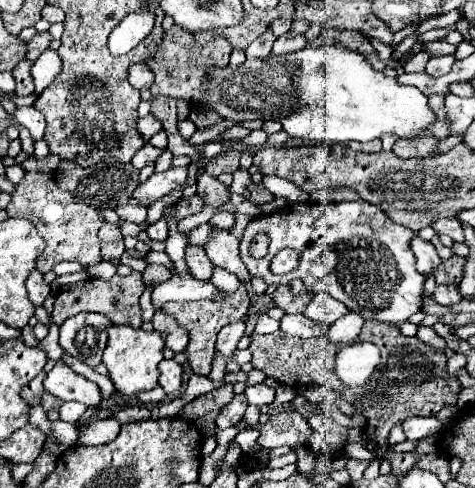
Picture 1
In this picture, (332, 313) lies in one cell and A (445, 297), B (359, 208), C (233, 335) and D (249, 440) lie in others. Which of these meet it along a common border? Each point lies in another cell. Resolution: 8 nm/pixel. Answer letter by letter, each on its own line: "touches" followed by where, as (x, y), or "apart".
A: apart
B: touches (334, 298)
C: apart
D: apart

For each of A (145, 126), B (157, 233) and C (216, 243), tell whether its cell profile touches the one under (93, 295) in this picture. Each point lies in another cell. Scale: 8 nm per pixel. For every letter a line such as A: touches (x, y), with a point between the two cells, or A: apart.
A: apart
B: apart
C: apart

